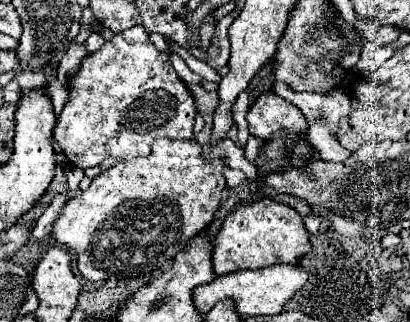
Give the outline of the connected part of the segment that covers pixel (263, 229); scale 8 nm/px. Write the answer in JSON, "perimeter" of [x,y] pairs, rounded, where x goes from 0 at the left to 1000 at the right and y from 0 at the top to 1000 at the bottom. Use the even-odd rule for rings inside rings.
{"perimeter":[[[663,615],[624,627],[585,627],[551,671],[517,776],[522,845],[556,851],[590,832],[649,832],[668,820],[722,820],[741,789],[756,783],[756,727],[732,696],[737,671],[698,634]]]}

